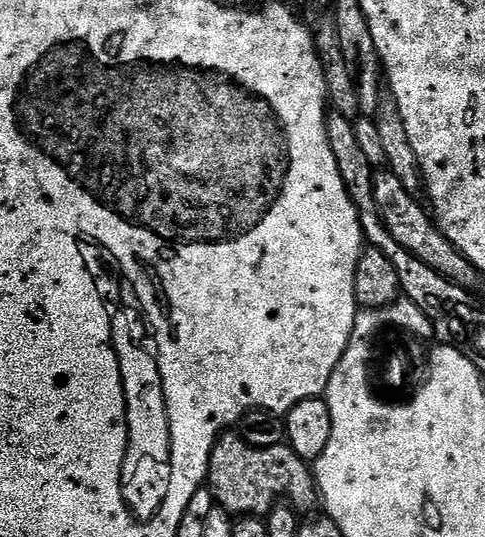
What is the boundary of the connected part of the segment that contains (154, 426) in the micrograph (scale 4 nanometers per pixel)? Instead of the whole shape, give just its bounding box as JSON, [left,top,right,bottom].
[116,324,172,520]

